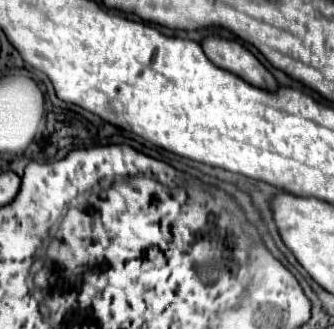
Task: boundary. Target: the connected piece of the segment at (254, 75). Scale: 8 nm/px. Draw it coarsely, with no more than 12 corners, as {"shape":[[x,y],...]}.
{"shape":[[208,34],[210,62],[252,86],[274,90],[274,76],[240,42]]}

